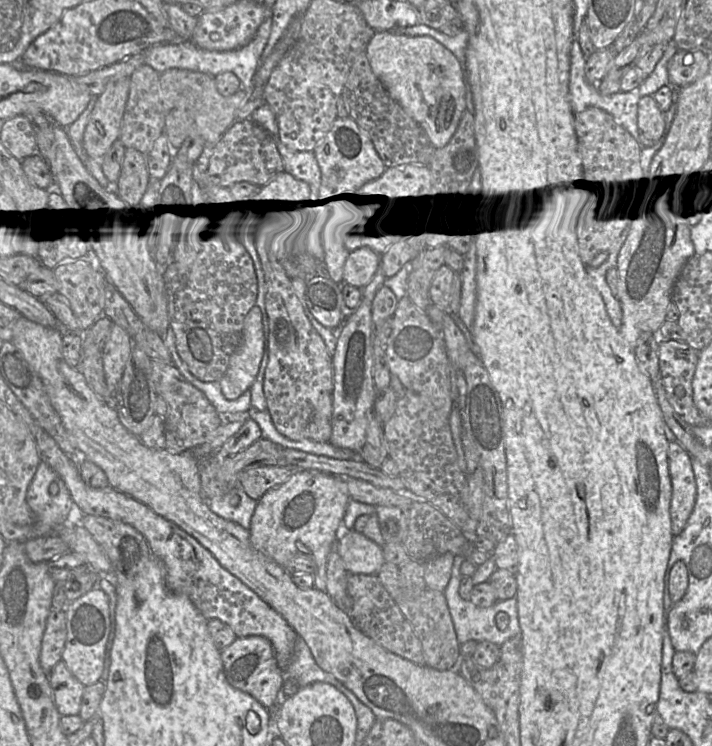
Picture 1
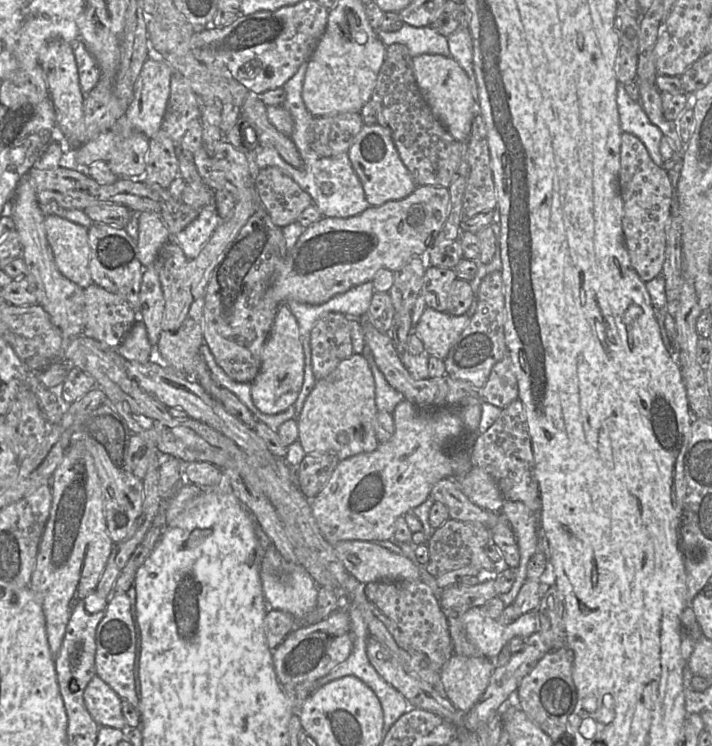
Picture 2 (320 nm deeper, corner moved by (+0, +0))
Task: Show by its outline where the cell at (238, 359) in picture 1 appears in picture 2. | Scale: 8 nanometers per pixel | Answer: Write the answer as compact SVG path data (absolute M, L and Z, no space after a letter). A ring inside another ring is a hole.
M280 304L262 349L259 373L251 384L254 405L264 414L278 414L292 407L304 382L305 357L297 320L286 304Z

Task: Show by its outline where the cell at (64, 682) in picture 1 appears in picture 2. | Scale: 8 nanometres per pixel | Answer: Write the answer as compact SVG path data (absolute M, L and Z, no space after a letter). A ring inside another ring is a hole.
M99 676L91 679L83 698L89 714L99 726L127 729L121 709L122 699Z

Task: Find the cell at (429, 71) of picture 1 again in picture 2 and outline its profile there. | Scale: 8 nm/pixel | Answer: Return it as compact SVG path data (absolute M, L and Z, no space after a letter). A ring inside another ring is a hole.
M422 54L413 57L416 83L433 115L459 142L465 142L471 131L478 107L473 99L469 78L463 68L451 56Z

